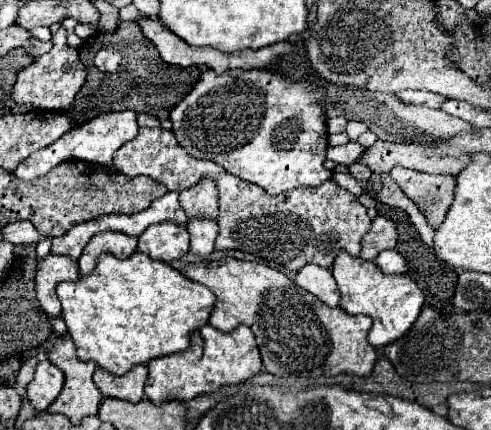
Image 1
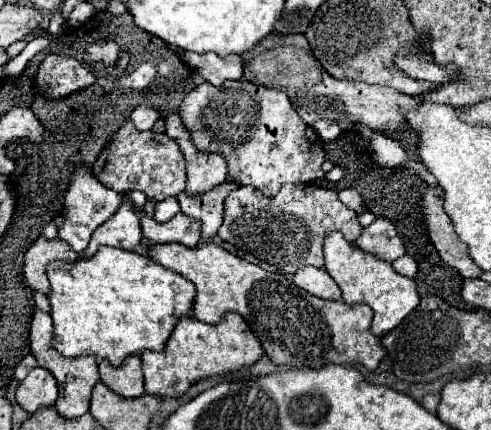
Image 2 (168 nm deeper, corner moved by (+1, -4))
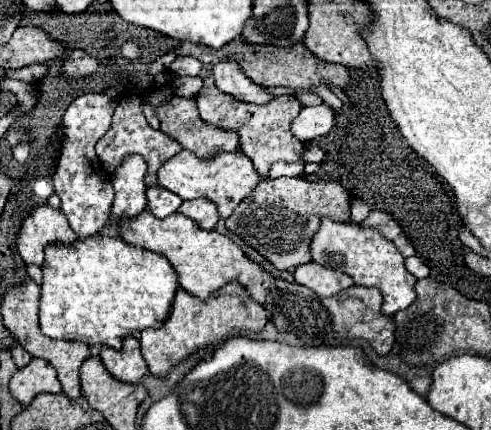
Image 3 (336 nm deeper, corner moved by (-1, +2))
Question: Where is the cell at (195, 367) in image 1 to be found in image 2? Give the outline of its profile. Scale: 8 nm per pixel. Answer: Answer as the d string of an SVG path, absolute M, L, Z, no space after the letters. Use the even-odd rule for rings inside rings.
M224 314L218 324L204 324L194 316L182 316L162 352L142 352L146 392L156 396L182 396L196 380L214 374L228 374L252 366L264 354L262 344L240 314Z

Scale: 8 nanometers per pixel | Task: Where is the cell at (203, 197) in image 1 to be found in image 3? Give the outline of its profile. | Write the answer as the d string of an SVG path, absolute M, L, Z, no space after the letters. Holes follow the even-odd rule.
M174 96L172 98L172 104L168 108L162 108L158 112L158 118L162 122L160 130L164 134L168 134L172 140L176 140L184 150L190 150L192 154L200 156L202 160L208 160L208 156L218 156L220 152L236 152L238 150L238 136L236 132L228 132L228 130L220 130L216 126L210 126L206 124L200 114L198 114L198 108L196 108L196 102L194 98L180 98L180 96Z

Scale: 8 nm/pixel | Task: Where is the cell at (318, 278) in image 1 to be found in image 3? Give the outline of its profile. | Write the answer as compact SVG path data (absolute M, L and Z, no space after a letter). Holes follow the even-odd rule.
M308 262L308 264L298 266L294 272L294 280L298 284L314 290L318 296L334 296L354 284L352 278L348 278L348 274L330 270L326 266L316 264L316 262Z

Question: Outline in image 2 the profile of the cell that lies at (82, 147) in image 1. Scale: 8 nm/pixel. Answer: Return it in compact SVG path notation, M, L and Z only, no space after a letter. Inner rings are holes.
M138 106L132 112L132 122L138 130L152 130L152 126L156 124L158 118L160 118L160 112L154 110L152 106Z

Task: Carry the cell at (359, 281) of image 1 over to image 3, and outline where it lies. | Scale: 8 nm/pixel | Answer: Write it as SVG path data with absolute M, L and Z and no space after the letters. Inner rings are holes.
M322 218L320 230L312 238L310 250L314 262L328 266L332 270L348 272L348 276L352 276L356 286L378 288L384 298L382 302L384 316L394 316L396 312L408 308L416 300L416 292L414 292L416 278L404 268L404 256L390 240L386 240L374 230L364 230L354 222L342 224L342 222L332 222L330 218Z

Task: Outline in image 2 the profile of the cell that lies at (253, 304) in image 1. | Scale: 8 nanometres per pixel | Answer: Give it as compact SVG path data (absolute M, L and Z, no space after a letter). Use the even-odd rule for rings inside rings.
M170 242L166 246L148 246L148 256L182 274L186 280L190 280L196 286L196 296L194 296L194 306L192 312L198 320L214 324L220 322L220 318L226 312L238 312L244 316L244 320L250 324L252 332L260 338L264 352L272 358L272 362L282 364L282 366L310 366L310 368L320 368L326 364L352 364L352 362L362 362L368 370L376 370L380 360L384 358L386 350L380 346L380 338L370 332L370 322L372 322L372 310L366 304L346 304L342 300L322 300L316 298L296 284L292 284L286 276L282 274L270 274L264 268L250 264L242 258L236 258L222 246L214 242L202 242L194 248L182 246L178 242ZM338 348L344 348L344 352L338 352Z

